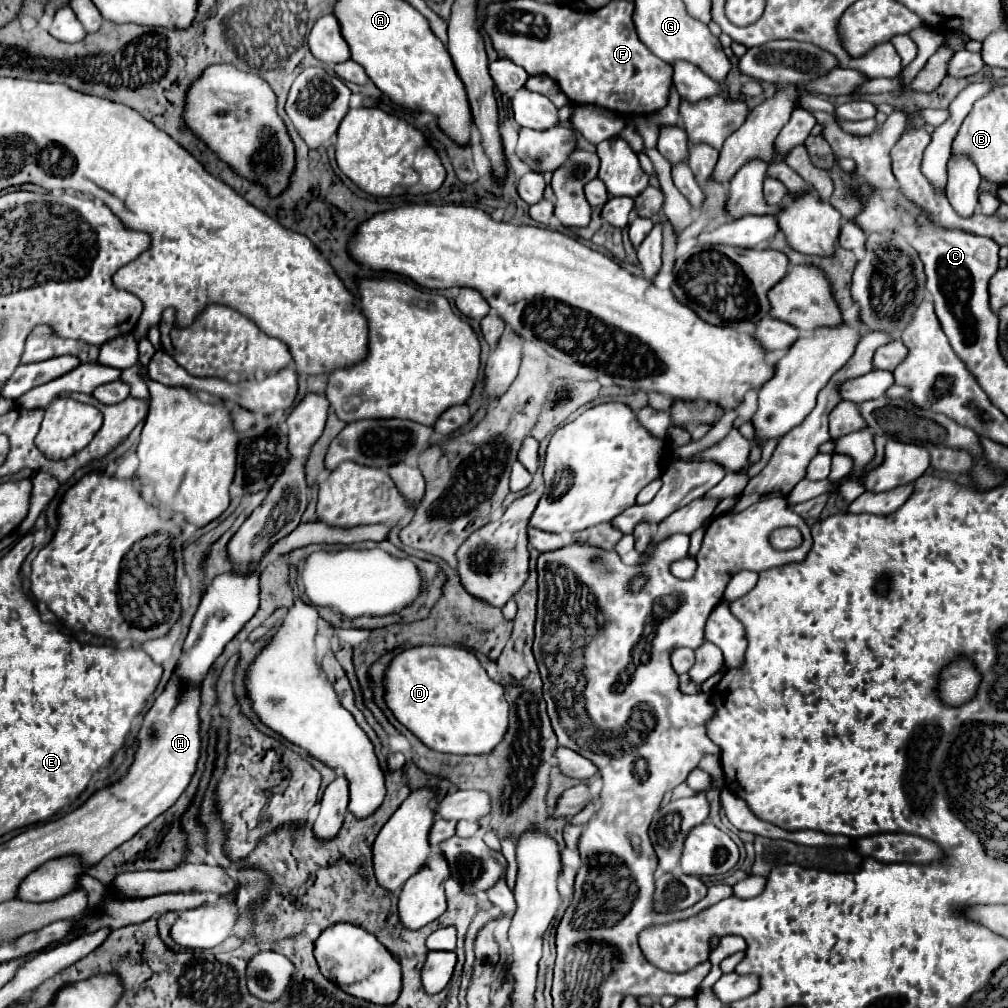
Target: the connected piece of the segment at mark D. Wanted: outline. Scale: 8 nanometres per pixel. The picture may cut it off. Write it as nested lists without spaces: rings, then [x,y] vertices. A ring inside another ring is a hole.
[[[423,645],[403,651],[389,663],[385,689],[387,707],[399,719],[399,723],[403,723],[433,751],[455,755],[487,755],[503,741],[503,735],[507,733],[509,703],[505,699],[503,685],[493,681],[481,667],[479,659],[465,649],[445,645]]]

